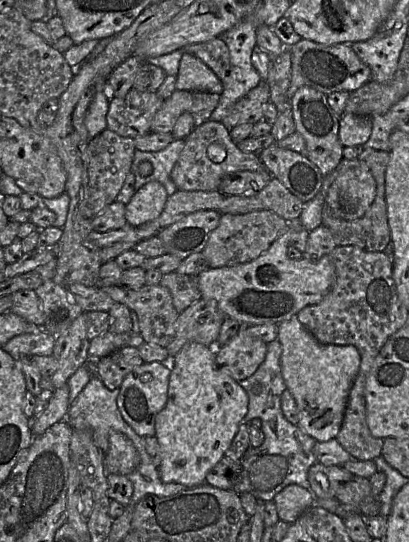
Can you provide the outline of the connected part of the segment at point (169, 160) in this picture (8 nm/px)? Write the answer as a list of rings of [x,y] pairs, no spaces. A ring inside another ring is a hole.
[[[175,139],[161,151],[147,152],[136,149],[131,168],[136,176],[136,191],[148,182],[158,181],[165,187],[168,197],[176,193],[178,188],[170,176],[185,145],[185,139]],[[144,161],[151,162],[153,166],[153,172],[149,176],[142,176],[139,172],[139,166]]]

